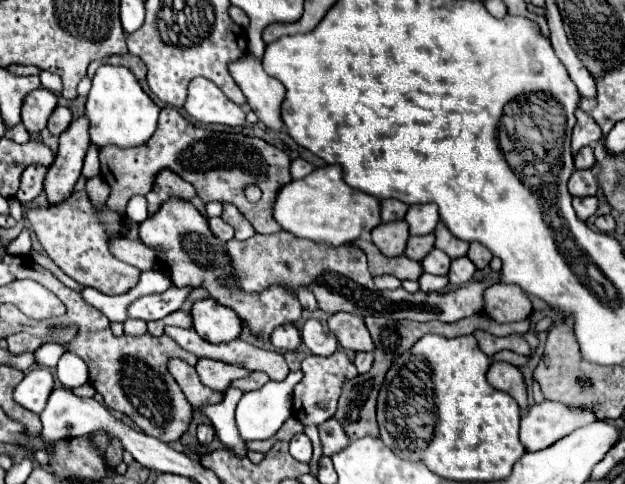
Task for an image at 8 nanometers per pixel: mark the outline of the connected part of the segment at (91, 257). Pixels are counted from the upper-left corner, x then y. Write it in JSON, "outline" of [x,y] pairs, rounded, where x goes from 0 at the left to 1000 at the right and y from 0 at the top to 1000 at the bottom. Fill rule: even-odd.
{"outline":[[[115,397],[96,421],[74,421],[67,430],[48,430],[45,421],[35,421],[35,430],[42,430],[42,455],[58,479],[74,525],[102,566],[118,574],[125,587],[147,591],[166,607],[198,607],[221,583],[224,558],[189,541],[173,521],[173,492],[179,479],[192,483],[195,450],[173,430],[163,430],[163,438],[154,446],[134,397]]]}

